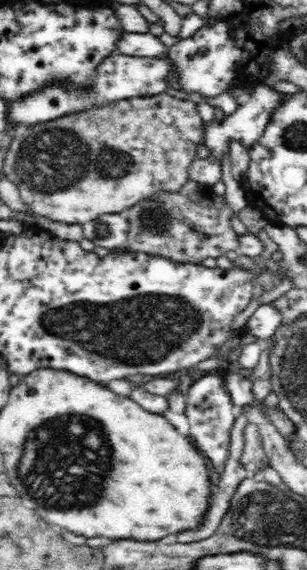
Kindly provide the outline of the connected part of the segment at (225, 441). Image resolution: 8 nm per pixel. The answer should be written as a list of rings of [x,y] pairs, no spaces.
[[[215,372],[215,374],[207,374],[200,377],[189,387],[185,393],[187,395],[187,403],[184,414],[188,420],[187,436],[193,442],[196,449],[203,452],[207,456],[215,468],[219,464],[223,464],[223,460],[227,458],[230,452],[230,432],[233,423],[236,421],[233,415],[233,404],[231,395],[226,389],[225,376],[223,372]]]

